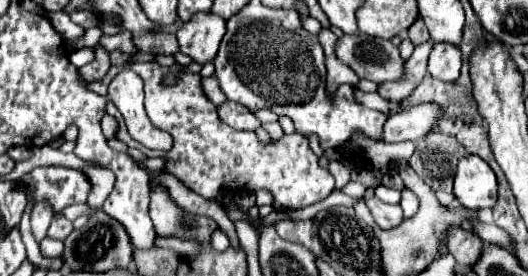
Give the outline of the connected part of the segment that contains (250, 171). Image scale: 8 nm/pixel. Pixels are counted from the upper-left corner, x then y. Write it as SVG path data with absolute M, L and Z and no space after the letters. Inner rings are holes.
M131 63L133 69L145 83L145 111L151 123L171 135L177 135L175 145L169 153L151 151L131 139L125 129L123 115L113 103L107 103L107 113L117 119L117 139L127 143L129 147L139 149L147 157L163 157L165 171L175 175L185 187L199 193L205 199L215 199L219 191L259 191L265 189L273 193L273 209L303 209L331 195L335 181L327 169L319 167L317 155L311 151L307 137L293 133L283 135L281 139L271 139L269 143L261 143L255 133L229 129L217 115L217 107L205 97L201 87L201 75L183 73L179 83L173 87L163 87L161 79L171 71L169 67L161 67L159 63Z

